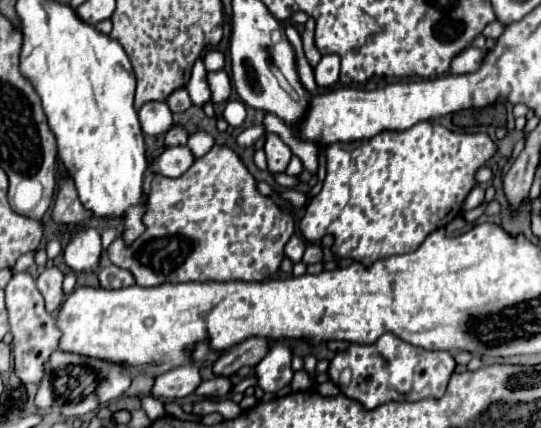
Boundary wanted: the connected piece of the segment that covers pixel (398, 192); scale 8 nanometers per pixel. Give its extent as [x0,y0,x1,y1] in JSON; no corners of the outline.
[299,122,497,264]

